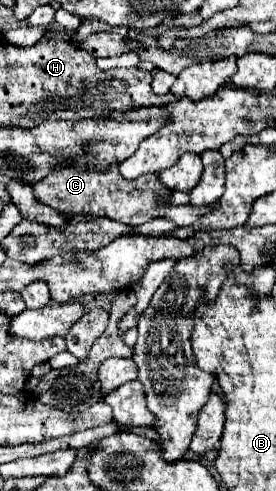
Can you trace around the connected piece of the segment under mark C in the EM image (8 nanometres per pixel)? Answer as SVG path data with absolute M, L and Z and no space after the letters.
M58 160L48 172L46 178L38 182L30 182L34 188L34 196L42 200L42 204L52 206L56 210L72 214L90 214L90 216L106 216L110 220L128 224L128 226L140 226L148 222L150 218L164 216L176 222L178 226L190 226L198 216L204 216L206 212L212 212L212 206L198 208L198 206L158 206L156 196L168 196L168 190L158 182L156 174L142 174L136 180L126 180L118 172L118 164L110 164L106 170L88 168L88 164L76 162L62 162Z

